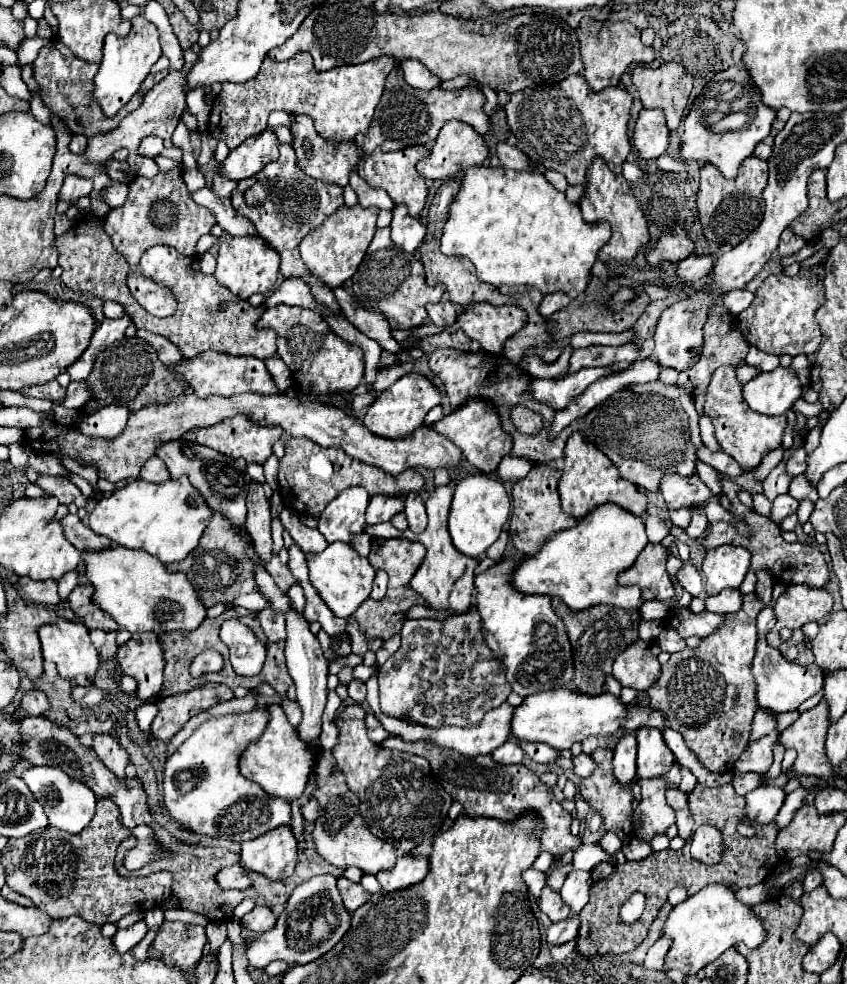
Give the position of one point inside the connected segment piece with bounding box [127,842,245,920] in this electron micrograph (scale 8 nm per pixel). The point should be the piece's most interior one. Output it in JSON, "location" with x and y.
{"location":[194,869]}

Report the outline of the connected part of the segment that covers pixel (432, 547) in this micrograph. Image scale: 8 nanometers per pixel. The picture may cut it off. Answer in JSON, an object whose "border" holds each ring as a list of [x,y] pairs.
{"border":[[[453,484],[439,486],[433,492],[433,496],[425,502],[429,524],[427,524],[425,532],[421,532],[421,534],[412,534],[409,529],[404,532],[395,530],[391,522],[373,524],[373,526],[365,524],[365,534],[369,534],[371,538],[377,538],[377,536],[379,538],[401,537],[421,542],[427,548],[427,556],[423,560],[423,564],[419,566],[419,570],[415,572],[415,576],[411,580],[411,588],[429,604],[431,610],[451,610],[455,614],[463,614],[471,608],[471,598],[473,598],[473,592],[475,592],[473,570],[477,566],[477,560],[467,558],[465,554],[459,554],[459,550],[455,550],[455,546],[451,542],[451,536],[447,532],[447,516],[449,516],[451,498],[453,498]]]}

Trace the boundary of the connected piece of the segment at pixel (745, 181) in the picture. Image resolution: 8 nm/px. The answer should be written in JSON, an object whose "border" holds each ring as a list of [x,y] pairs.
{"border":[[[753,156],[743,162],[737,178],[733,180],[723,178],[723,174],[711,164],[701,166],[701,180],[699,180],[699,190],[697,190],[697,210],[699,210],[703,234],[709,242],[715,242],[719,246],[723,244],[735,246],[759,226],[763,218],[763,208],[765,208],[761,192],[767,184],[767,172],[769,172],[767,162],[753,158]]]}

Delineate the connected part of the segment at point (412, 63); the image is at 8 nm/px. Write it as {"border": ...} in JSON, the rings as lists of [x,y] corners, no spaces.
{"border":[[[401,60],[399,66],[401,66],[403,74],[405,74],[407,84],[413,86],[413,88],[431,90],[431,88],[435,88],[435,86],[441,82],[441,80],[431,74],[419,60]]]}

